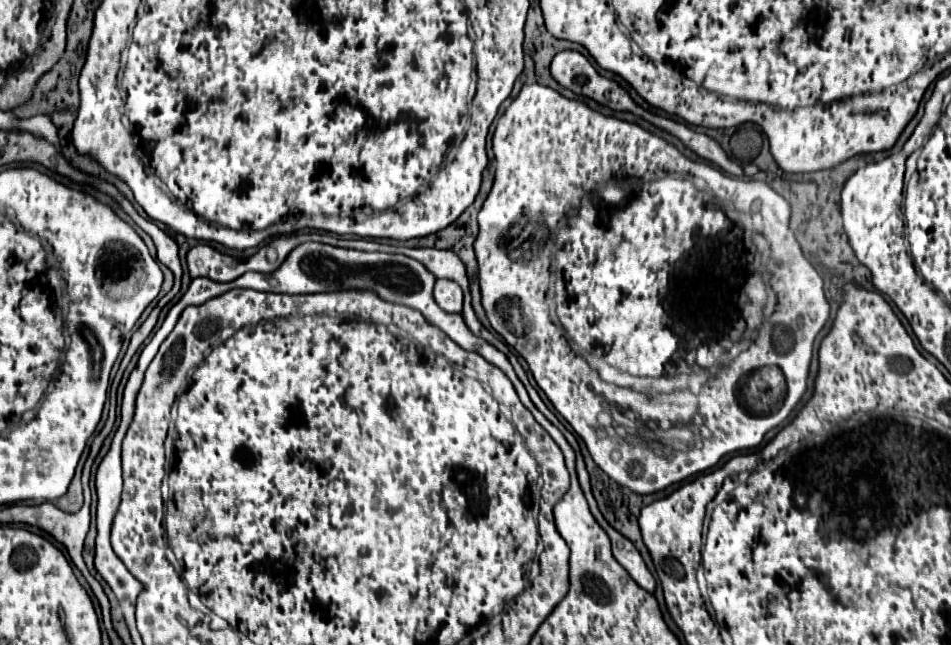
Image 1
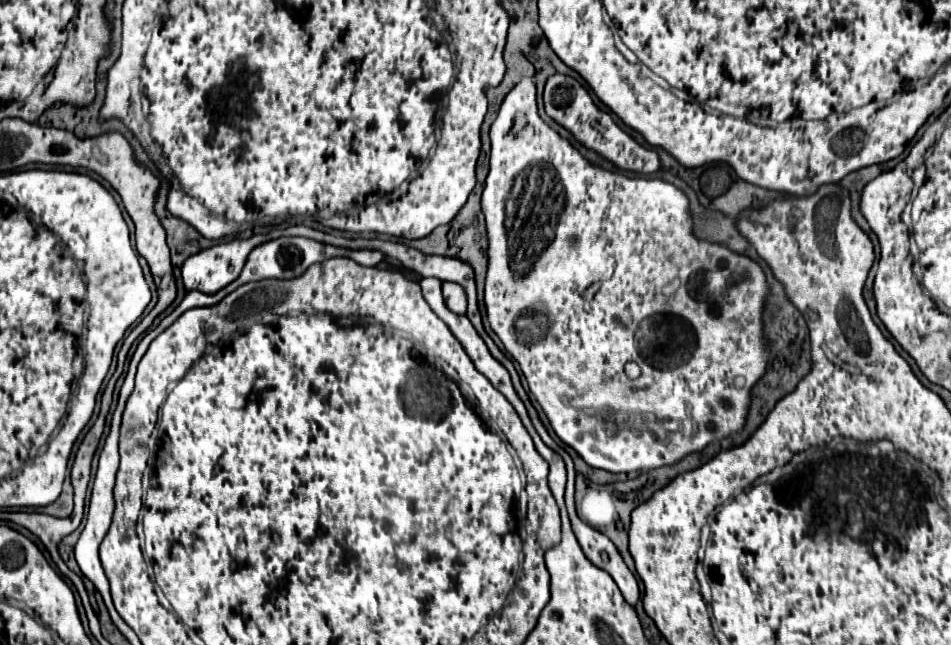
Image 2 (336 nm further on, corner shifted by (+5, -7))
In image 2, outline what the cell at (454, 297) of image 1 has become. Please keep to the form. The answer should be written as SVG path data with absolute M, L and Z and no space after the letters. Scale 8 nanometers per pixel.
M444 282L442 284L442 292L444 292L446 306L452 312L456 312L456 314L464 314L466 312L466 294L464 294L464 288L460 284Z

